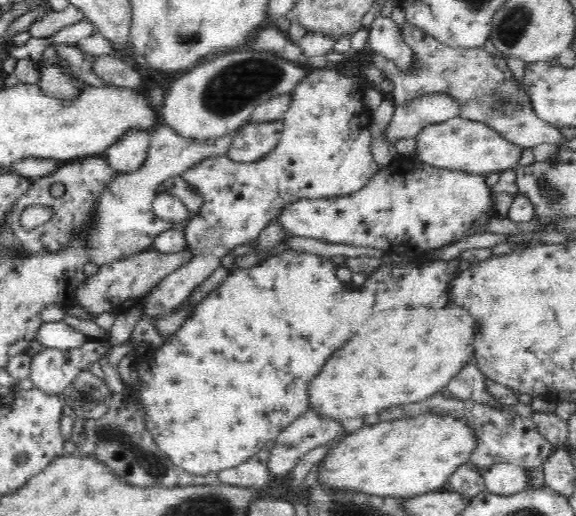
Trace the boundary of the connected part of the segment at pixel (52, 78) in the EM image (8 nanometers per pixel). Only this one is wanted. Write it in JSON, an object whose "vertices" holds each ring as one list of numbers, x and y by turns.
{"vertices":[[43,59,36,64,39,71,37,86,47,92,49,96,59,96,63,103,75,100,85,87,93,87,79,77,75,77,73,70,65,65,65,60,58,59,51,63,44,63]]}

